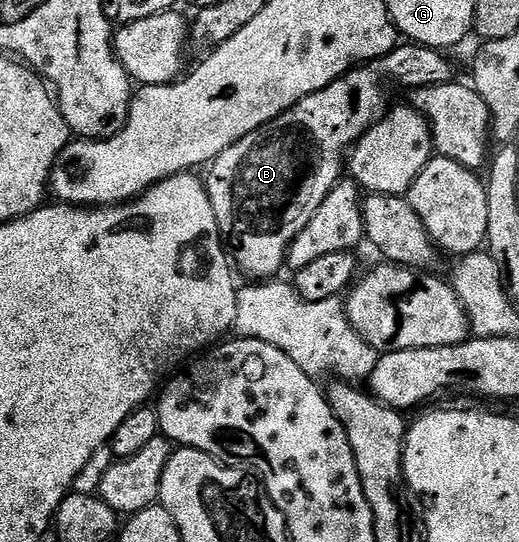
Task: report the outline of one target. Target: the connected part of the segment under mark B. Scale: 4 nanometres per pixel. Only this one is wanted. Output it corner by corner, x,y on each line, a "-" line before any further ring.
397,44
396,48
379,58
371,67
357,67
334,83
322,87
322,91
306,95
306,99
290,107
287,113
258,127
258,131
238,139
238,143
222,151
222,155
211,162
207,170
208,177
206,176
210,203
220,225
220,236
226,242
231,260
239,272
241,269
242,272
249,273
252,279
272,279
279,274
276,272
280,268
285,268
290,243
298,235
298,231
302,231
302,227
306,227
306,223
314,219
318,207
322,207
322,199
326,199
337,181
341,180
342,170
346,165
346,151
351,150
357,139
389,112
384,77
393,77
398,84
408,85
407,87
451,85
457,77
456,69
448,57
451,56
425,45

